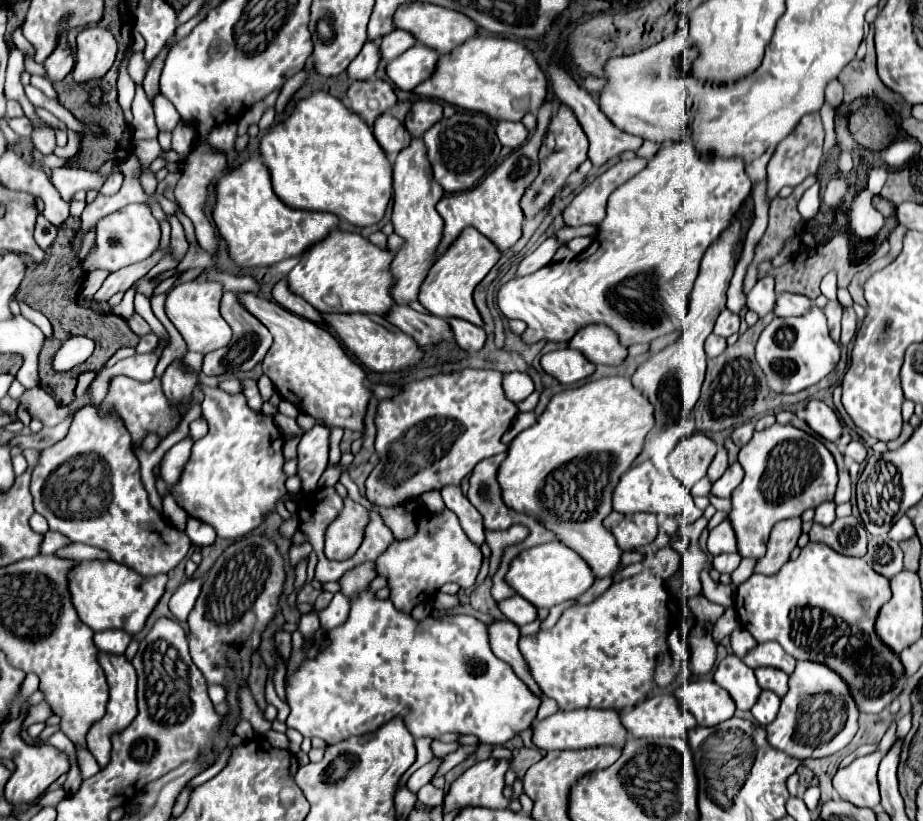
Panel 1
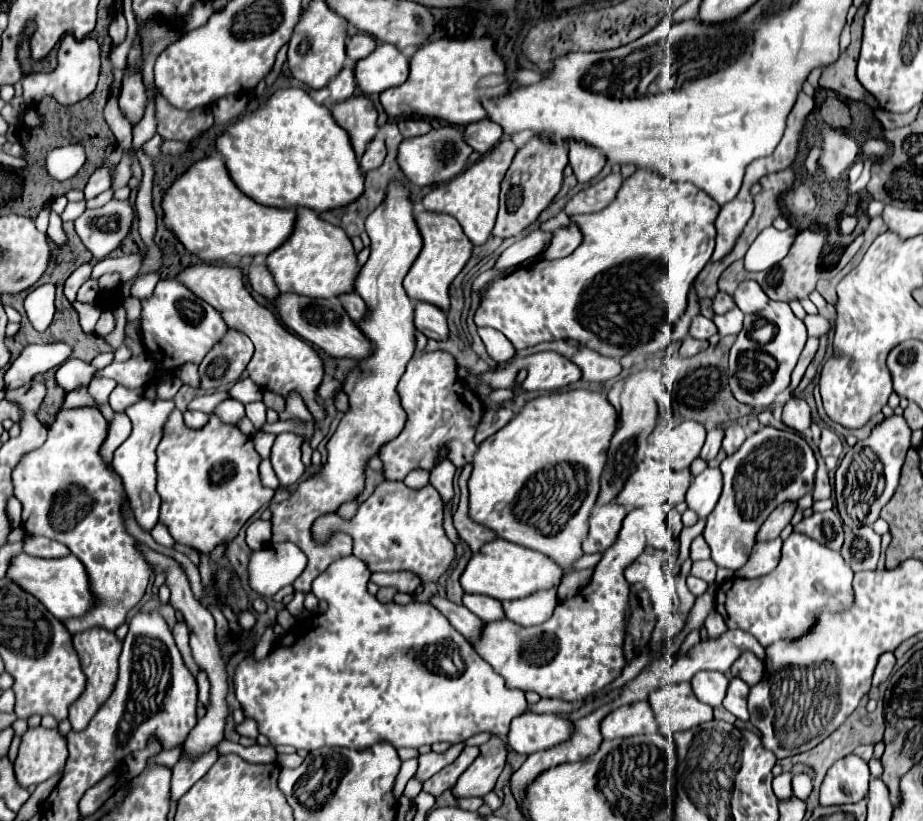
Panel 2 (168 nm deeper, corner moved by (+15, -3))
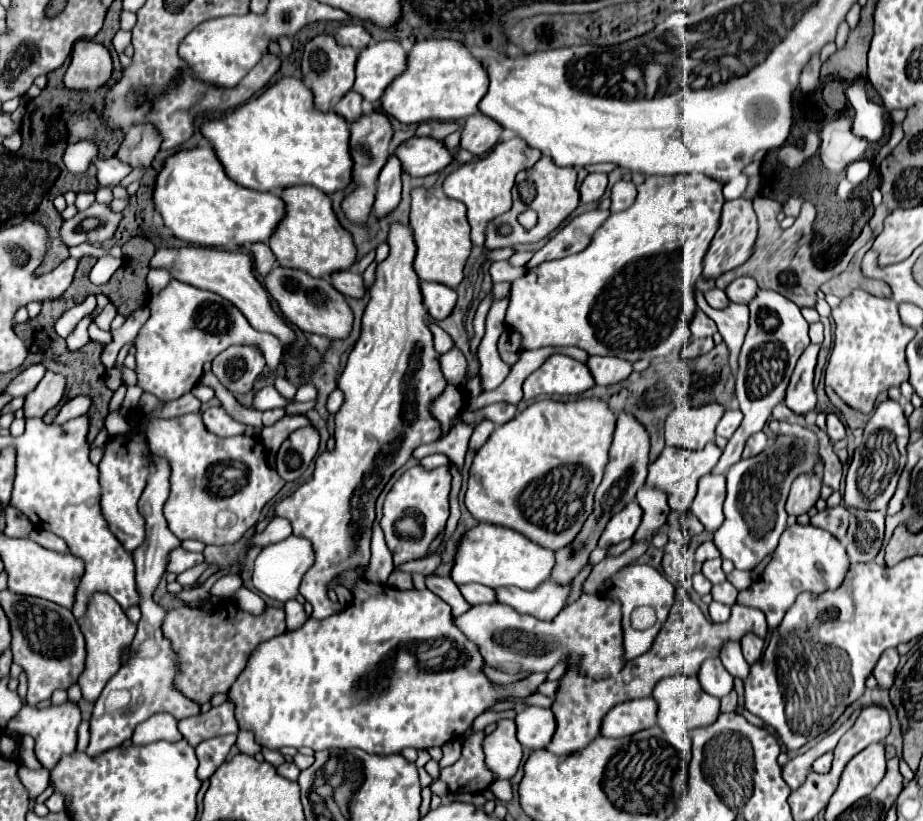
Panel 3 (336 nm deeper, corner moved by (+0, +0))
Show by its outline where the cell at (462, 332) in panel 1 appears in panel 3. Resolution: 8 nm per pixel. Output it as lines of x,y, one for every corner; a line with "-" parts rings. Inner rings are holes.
420,282
420,288
424,296
424,306
428,308
428,314
432,320
440,322
452,314
458,300
452,288
436,282

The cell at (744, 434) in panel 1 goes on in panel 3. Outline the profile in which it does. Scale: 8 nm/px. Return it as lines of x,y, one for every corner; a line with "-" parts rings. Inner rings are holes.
756,432
756,436
750,436
750,438
746,440
742,458
756,456
756,454
760,454
764,448
766,448
766,434
764,434
764,432

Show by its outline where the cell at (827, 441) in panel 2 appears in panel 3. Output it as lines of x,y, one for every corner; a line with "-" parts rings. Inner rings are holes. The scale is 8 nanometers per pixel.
828,414
826,432
828,432
828,436
832,438
832,442
838,442
838,440
844,440
844,438
846,438
846,428
844,428
844,424
838,420
836,414

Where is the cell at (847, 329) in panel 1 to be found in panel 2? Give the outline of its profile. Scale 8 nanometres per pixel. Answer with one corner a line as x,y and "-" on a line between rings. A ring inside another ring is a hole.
807,315
803,319
803,323
807,327
809,337
821,337
821,335
825,335
829,331
829,321
825,317
821,317
821,315

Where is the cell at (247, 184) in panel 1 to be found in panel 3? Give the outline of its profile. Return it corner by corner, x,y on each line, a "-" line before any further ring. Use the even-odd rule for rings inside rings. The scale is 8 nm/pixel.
198,146
194,150
182,150
170,156
156,178
154,204
164,218
164,226
172,230
172,234
184,242
204,246
204,248
234,248
234,246
250,246
256,242
268,242
270,234
278,228
286,204
278,194
272,192
256,192
248,190
234,180
228,178
220,160
214,154
212,146

